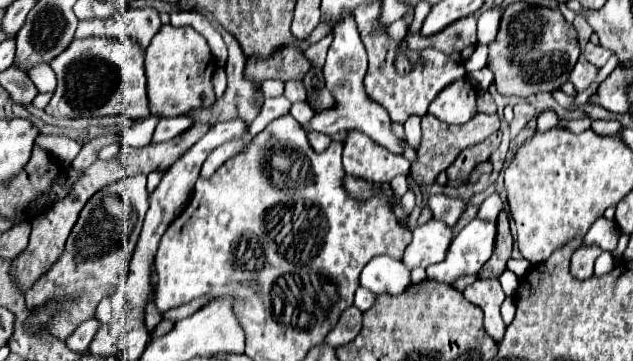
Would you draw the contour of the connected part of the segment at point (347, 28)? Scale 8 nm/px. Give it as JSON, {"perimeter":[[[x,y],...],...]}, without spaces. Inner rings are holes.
{"perimeter":[[[344,16],[344,20],[334,30],[334,40],[328,48],[328,58],[324,64],[326,88],[334,94],[334,110],[316,114],[310,124],[304,124],[304,130],[308,130],[308,132],[316,130],[316,132],[324,132],[328,136],[334,136],[340,130],[360,130],[360,132],[368,134],[374,142],[386,146],[390,152],[402,154],[398,138],[390,132],[390,116],[386,114],[386,108],[378,106],[378,102],[374,102],[366,94],[366,88],[362,86],[366,70],[368,70],[368,58],[366,58],[366,48],[362,44],[362,38],[358,38],[358,26],[356,26],[354,18]]]}

